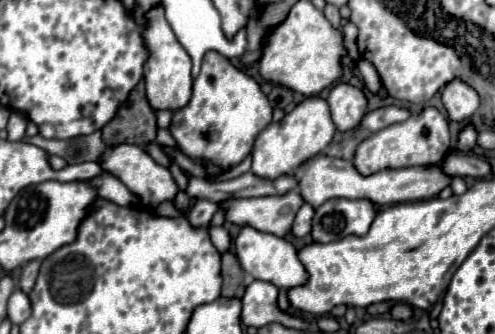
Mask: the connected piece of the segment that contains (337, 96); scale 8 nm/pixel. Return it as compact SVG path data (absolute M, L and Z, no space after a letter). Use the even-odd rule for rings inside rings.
M336 84L328 96L332 120L340 132L356 130L366 114L368 100L362 90L350 86L350 84Z

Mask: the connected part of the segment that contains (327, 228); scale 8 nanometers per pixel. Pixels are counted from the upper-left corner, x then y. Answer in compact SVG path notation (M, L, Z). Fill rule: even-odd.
M334 198L326 200L314 210L312 218L312 240L314 242L334 242L346 236L364 236L374 220L376 208L368 200L346 200Z

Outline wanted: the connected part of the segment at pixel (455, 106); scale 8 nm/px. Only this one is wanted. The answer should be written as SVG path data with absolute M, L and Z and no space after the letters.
M454 80L442 90L442 104L448 112L448 118L454 122L466 122L478 110L478 92L462 80Z

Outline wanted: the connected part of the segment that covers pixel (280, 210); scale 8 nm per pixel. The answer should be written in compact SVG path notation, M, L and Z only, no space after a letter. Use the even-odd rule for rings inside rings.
M292 190L284 196L266 196L266 198L230 198L218 202L224 210L226 222L236 226L252 226L260 232L270 232L276 236L286 236L298 208L304 204L304 198L298 190Z

